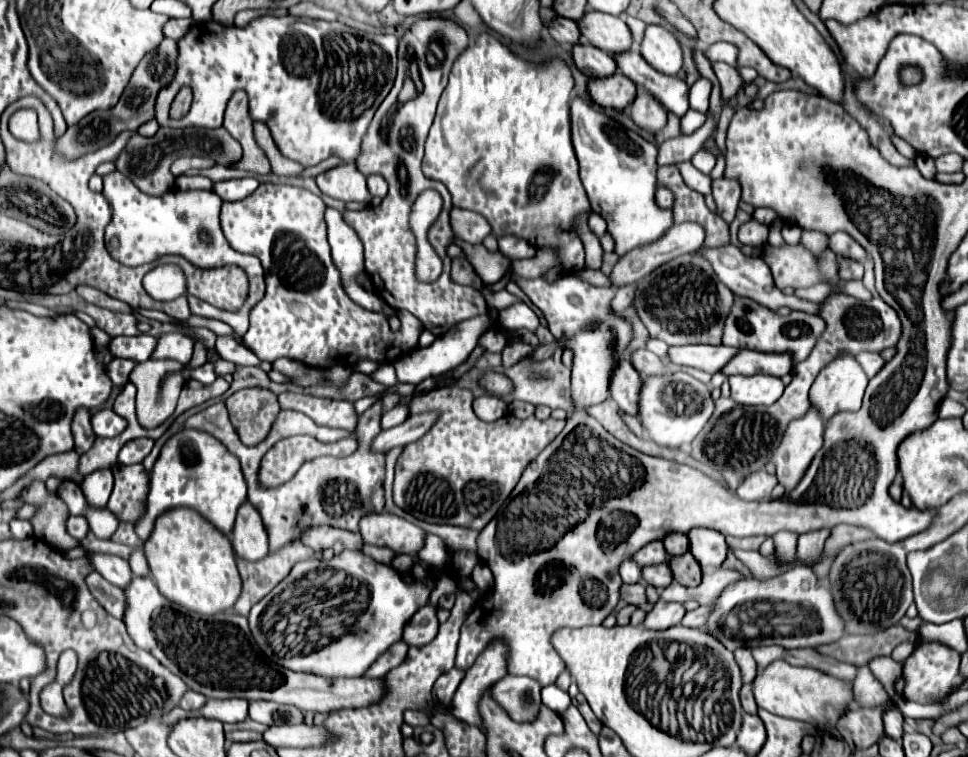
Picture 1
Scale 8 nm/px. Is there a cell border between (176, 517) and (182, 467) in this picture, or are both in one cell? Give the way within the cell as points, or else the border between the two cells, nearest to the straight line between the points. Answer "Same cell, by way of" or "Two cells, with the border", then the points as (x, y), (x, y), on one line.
Two cells, with the border (144, 541), (150, 538), (155, 520), (161, 514), (167, 512), (167, 510), (178, 507), (194, 508), (196, 513), (207, 518), (224, 535), (229, 536)

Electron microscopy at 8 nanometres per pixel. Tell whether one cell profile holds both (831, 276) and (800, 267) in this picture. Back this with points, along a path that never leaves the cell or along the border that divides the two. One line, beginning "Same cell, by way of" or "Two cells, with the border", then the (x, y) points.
Same cell, by way of (814, 275)

